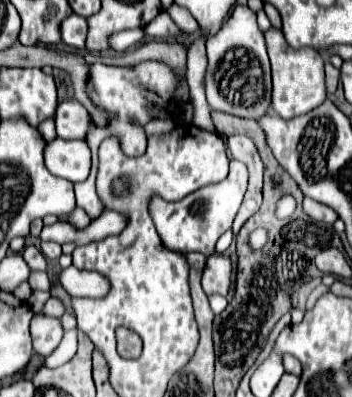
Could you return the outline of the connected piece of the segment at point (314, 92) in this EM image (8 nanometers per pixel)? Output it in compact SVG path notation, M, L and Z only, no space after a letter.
M273 27L265 33L265 41L273 73L273 97L271 97L273 111L283 119L293 119L297 115L305 115L315 107L319 107L325 101L323 57L311 47L301 47L295 51L293 47L287 45L283 33Z

